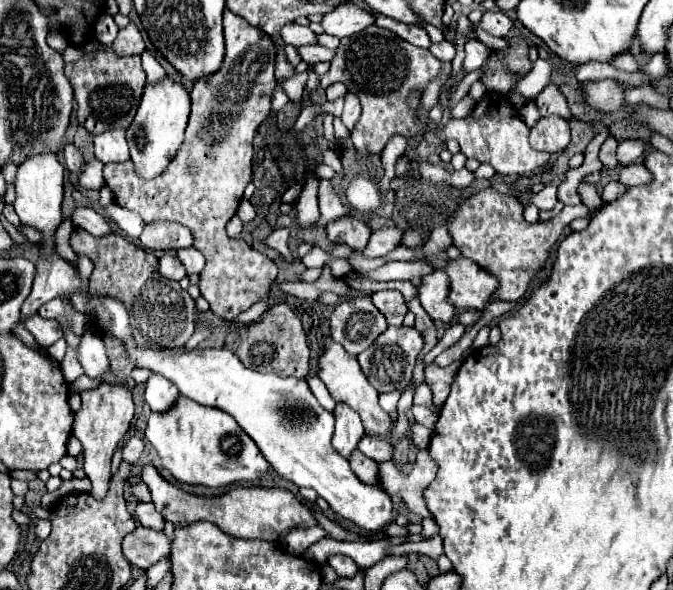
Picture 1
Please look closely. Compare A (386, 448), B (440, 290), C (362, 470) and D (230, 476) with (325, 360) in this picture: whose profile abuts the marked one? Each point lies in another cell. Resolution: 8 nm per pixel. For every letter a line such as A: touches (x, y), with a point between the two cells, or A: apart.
A: touches (377, 435)
B: apart
C: apart
D: apart

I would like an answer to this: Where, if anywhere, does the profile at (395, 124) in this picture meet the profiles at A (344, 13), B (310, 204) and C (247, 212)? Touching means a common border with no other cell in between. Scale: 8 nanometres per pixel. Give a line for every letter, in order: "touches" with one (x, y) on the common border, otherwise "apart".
A: touches (357, 32)
B: apart
C: apart

